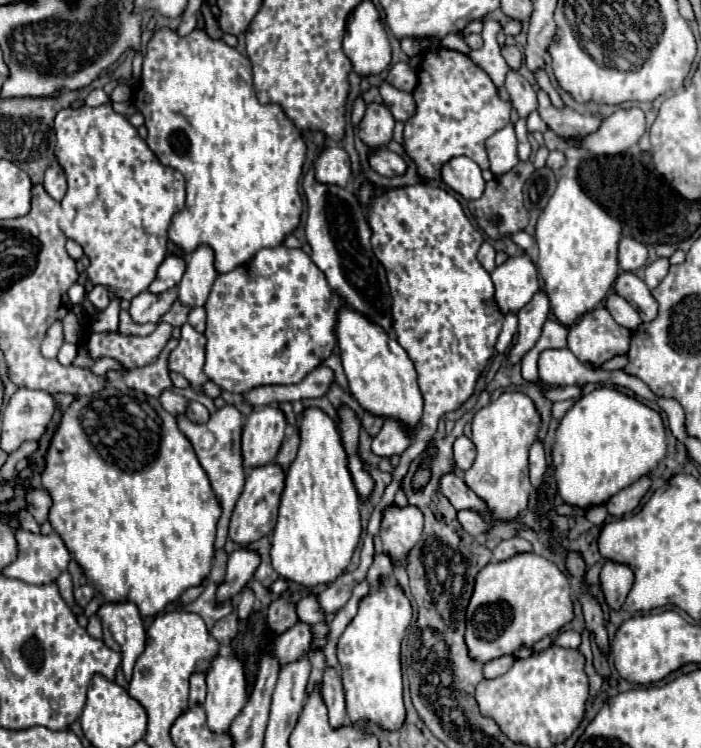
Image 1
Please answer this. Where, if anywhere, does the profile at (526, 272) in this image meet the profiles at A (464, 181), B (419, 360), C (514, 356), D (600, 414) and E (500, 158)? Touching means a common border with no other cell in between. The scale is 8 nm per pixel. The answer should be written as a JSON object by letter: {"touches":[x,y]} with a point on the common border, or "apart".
{"A":"apart","B":{"touches":[494,295]},"C":{"touches":[529,301]},"D":"apart","E":"apart"}

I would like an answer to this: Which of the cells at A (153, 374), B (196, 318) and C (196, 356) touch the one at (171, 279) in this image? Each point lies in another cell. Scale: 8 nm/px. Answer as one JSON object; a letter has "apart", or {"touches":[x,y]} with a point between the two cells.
{"A":"apart","B":"apart","C":"apart"}

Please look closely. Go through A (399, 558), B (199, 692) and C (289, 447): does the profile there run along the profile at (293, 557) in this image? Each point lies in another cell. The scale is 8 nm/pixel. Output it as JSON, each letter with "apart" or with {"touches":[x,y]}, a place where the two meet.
{"A":"apart","B":"apart","C":{"touches":[298,447]}}

